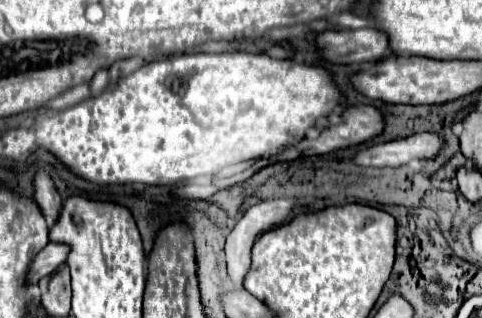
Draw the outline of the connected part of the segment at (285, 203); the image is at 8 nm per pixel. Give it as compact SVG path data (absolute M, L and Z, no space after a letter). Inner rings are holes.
M281 198L281 200L263 200L251 206L243 218L235 224L231 234L227 236L225 254L227 254L227 272L237 288L243 288L243 278L249 272L251 248L257 234L271 230L287 220L289 210L297 204L297 198Z

